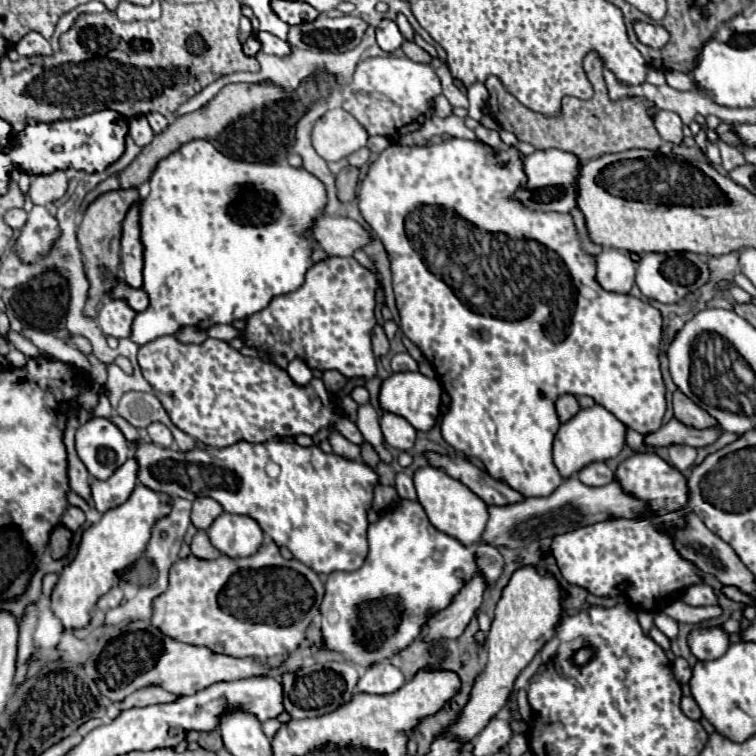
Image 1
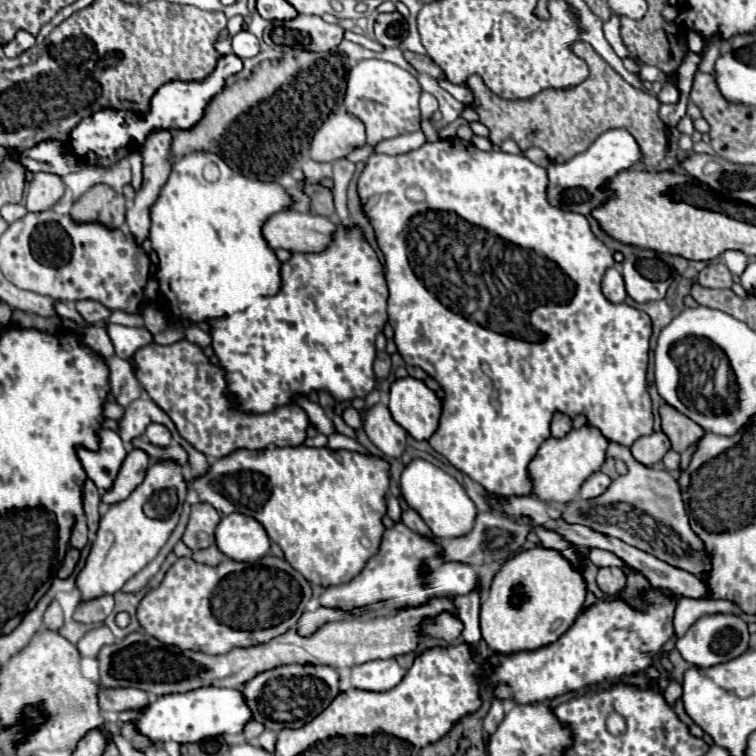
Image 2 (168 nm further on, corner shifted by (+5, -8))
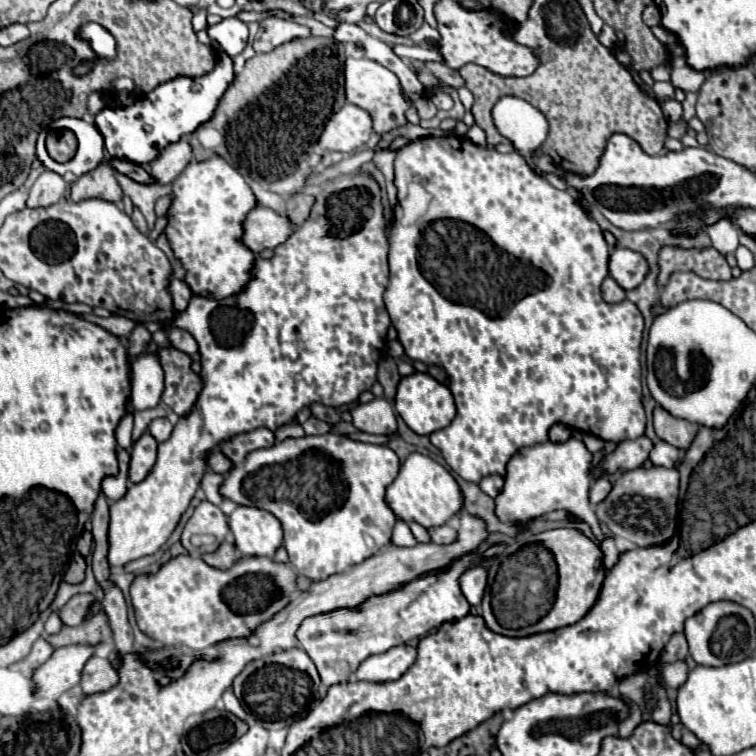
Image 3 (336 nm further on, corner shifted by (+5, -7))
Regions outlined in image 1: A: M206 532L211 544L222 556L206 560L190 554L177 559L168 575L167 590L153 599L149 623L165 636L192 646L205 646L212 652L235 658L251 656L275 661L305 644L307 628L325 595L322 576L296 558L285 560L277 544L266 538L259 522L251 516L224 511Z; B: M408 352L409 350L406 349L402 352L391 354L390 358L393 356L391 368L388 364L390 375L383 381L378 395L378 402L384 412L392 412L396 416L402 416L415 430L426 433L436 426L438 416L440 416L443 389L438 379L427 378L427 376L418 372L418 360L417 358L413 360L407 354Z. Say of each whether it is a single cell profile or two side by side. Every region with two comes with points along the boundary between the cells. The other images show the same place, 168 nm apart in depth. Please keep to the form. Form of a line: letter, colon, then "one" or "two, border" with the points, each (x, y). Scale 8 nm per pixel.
A: two, border (265, 537), (258, 549), (250, 555), (222, 555)
B: two, border (417, 371), (403, 371), (390, 372)

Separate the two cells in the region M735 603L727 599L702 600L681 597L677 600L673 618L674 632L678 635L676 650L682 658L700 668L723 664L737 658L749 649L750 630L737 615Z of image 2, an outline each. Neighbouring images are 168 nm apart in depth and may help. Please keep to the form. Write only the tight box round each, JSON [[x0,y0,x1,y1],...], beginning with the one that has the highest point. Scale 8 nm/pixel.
[[673,598,736,637],[676,613,751,668]]

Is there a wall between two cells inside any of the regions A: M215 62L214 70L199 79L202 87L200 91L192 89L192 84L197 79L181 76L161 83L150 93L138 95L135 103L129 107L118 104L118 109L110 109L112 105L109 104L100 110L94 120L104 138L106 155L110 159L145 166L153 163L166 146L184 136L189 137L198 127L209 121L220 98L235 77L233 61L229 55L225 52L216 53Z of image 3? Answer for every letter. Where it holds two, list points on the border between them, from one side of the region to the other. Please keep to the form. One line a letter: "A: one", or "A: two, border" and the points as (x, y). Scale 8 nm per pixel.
A: one

